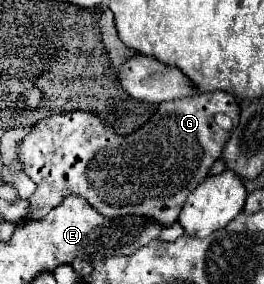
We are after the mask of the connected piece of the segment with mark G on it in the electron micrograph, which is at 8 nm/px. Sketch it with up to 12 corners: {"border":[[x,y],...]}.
{"border":[[224,91],[126,137],[94,113],[34,125],[28,219],[84,197],[168,227],[238,125]]}

